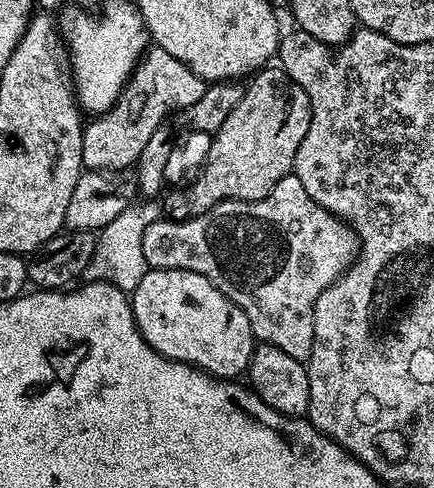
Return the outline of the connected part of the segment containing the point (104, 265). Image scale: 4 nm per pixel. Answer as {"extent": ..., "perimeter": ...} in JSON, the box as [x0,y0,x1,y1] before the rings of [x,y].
{"extent":[83,199,162,294],"perimeter":[[[155,199],[134,202],[126,210],[118,214],[113,222],[99,229],[96,236],[95,253],[83,274],[87,283],[105,280],[116,288],[130,294],[148,272],[149,266],[142,249],[142,236],[146,226],[150,225],[162,214],[161,205]]]}

